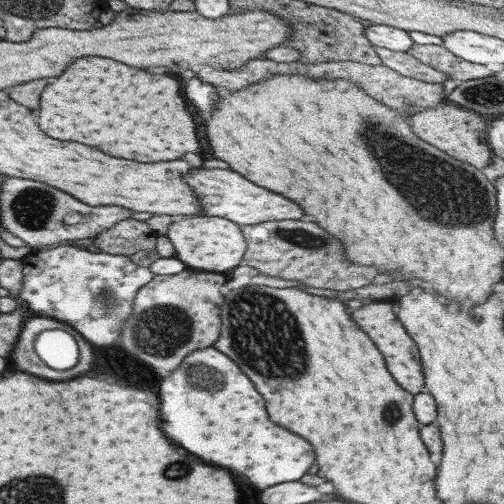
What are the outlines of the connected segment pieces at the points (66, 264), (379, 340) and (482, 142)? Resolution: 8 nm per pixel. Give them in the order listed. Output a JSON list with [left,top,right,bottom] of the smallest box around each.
[[19,244,155,346],[352,302,424,394],[410,101,494,169]]

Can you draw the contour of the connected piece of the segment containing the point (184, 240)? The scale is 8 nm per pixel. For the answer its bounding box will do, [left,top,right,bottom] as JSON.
[166,214,247,272]

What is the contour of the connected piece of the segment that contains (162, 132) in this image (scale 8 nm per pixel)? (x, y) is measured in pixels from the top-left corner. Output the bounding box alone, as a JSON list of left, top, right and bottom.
[40,56,198,162]

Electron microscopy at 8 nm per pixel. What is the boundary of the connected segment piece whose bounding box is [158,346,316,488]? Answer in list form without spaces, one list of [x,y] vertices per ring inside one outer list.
[[[216,348],[195,350],[160,382],[164,434],[206,462],[244,474],[258,488],[300,480],[314,464],[310,444],[268,420],[264,400],[248,376]]]

